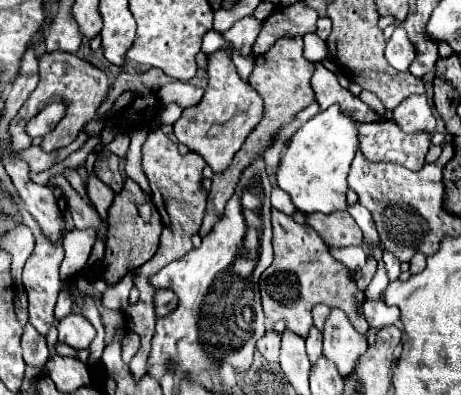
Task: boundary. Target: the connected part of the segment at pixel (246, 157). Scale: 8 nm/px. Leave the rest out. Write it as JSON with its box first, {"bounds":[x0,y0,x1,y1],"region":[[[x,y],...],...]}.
{"bounds":[199,37,315,235],"region":[[[281,37],[281,41],[275,41],[273,47],[267,49],[267,53],[263,53],[261,57],[255,59],[255,69],[251,73],[251,87],[257,89],[257,93],[261,95],[261,99],[265,103],[265,117],[259,123],[259,127],[247,137],[245,145],[241,147],[241,151],[233,159],[231,167],[221,175],[211,177],[213,185],[211,185],[211,191],[209,191],[209,203],[207,203],[207,209],[205,209],[205,217],[203,217],[199,235],[207,235],[211,231],[211,227],[215,225],[215,221],[223,215],[227,201],[235,193],[239,177],[253,163],[253,159],[261,157],[263,151],[275,141],[275,137],[289,123],[295,121],[297,113],[315,101],[315,93],[311,89],[313,71],[315,71],[315,65],[303,57],[303,39],[301,37]]]}

